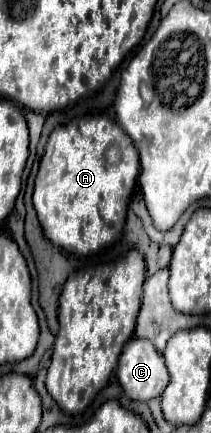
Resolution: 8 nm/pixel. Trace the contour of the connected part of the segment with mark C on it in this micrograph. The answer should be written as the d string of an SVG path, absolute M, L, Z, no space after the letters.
M147 339L127 341L119 355L115 375L123 393L131 401L155 399L169 383L163 355Z

